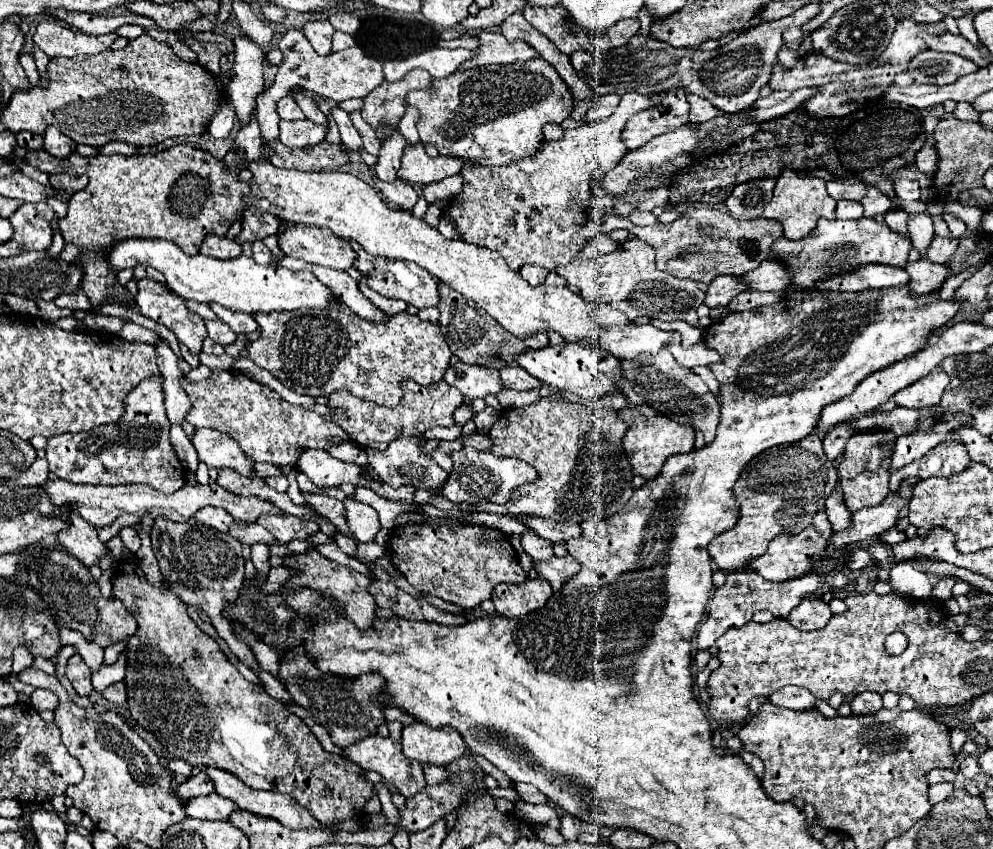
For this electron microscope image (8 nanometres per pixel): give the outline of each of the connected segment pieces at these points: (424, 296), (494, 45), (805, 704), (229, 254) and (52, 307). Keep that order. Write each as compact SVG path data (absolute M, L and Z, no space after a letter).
M350 240L352 248L356 248L356 262L354 268L358 268L362 272L362 276L366 278L368 288L380 292L386 298L400 298L410 306L416 308L430 308L436 306L440 300L440 292L438 292L438 280L434 276L430 276L430 272L426 272L424 268L412 264L412 262L402 262L402 260L388 260L388 258L380 258L380 256L372 256L368 254L358 242Z
M484 30L478 36L478 48L474 50L476 56L472 56L472 60L468 60L468 64L464 64L464 68L458 70L468 70L468 68L476 68L476 66L488 66L488 64L514 64L514 62L524 62L524 60L532 60L538 56L538 52L534 48L530 48L526 42L520 40L506 40L500 32L490 32Z
M784 686L776 690L768 700L770 704L784 706L790 710L808 710L816 706L816 698L806 688L800 688L800 686Z
M208 234L206 240L200 246L200 254L208 254L212 258L218 260L228 260L228 258L236 258L240 256L240 244L236 240L228 240L228 238L220 238L214 234Z
M36 300L36 304L38 304L38 308L40 308L40 314L44 316L44 320L48 320L48 322L54 322L54 320L58 320L60 316L70 316L72 312L70 310L64 310L64 308L58 308L54 302L46 302L46 300Z

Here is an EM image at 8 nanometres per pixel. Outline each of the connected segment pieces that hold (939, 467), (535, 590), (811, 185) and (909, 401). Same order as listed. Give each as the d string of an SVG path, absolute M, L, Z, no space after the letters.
M942 442L940 446L932 448L932 452L926 452L920 460L904 466L898 474L890 477L890 490L896 492L898 490L898 482L907 476L920 476L920 478L932 478L932 476L940 476L940 478L948 478L948 476L956 476L960 472L964 472L964 468L968 468L968 464L972 464L966 446L958 444L958 442Z
M526 580L522 584L500 584L492 592L496 612L506 618L520 618L542 608L552 596L548 580Z
M784 170L780 178L776 180L774 196L772 200L764 206L764 216L766 218L776 218L784 226L784 236L790 240L800 240L808 236L816 228L816 220L820 216L832 220L836 208L836 200L828 196L826 192L826 180L816 178L816 176L800 176L798 172Z
M938 366L934 368L928 376L920 378L918 382L910 384L908 388L896 392L892 396L892 400L898 404L898 406L904 406L904 408L926 408L926 406L934 406L934 404L940 404L940 398L944 394L944 388L946 384L950 382L950 378L944 374L944 370Z

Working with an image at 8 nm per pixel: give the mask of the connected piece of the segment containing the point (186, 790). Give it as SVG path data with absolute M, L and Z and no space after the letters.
M198 772L194 776L190 776L186 782L182 782L176 790L176 796L182 800L190 800L194 796L202 796L202 794L212 794L214 786L208 780L208 776L204 772Z

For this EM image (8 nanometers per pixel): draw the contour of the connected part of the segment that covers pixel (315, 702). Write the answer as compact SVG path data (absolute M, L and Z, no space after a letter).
M292 648L292 652L282 652L280 656L280 680L292 696L292 702L324 726L338 748L346 748L358 740L378 734L378 726L386 724L382 710L388 706L388 694L384 688L384 678L376 672L358 678L324 674L316 668L316 660L308 660L308 652Z

